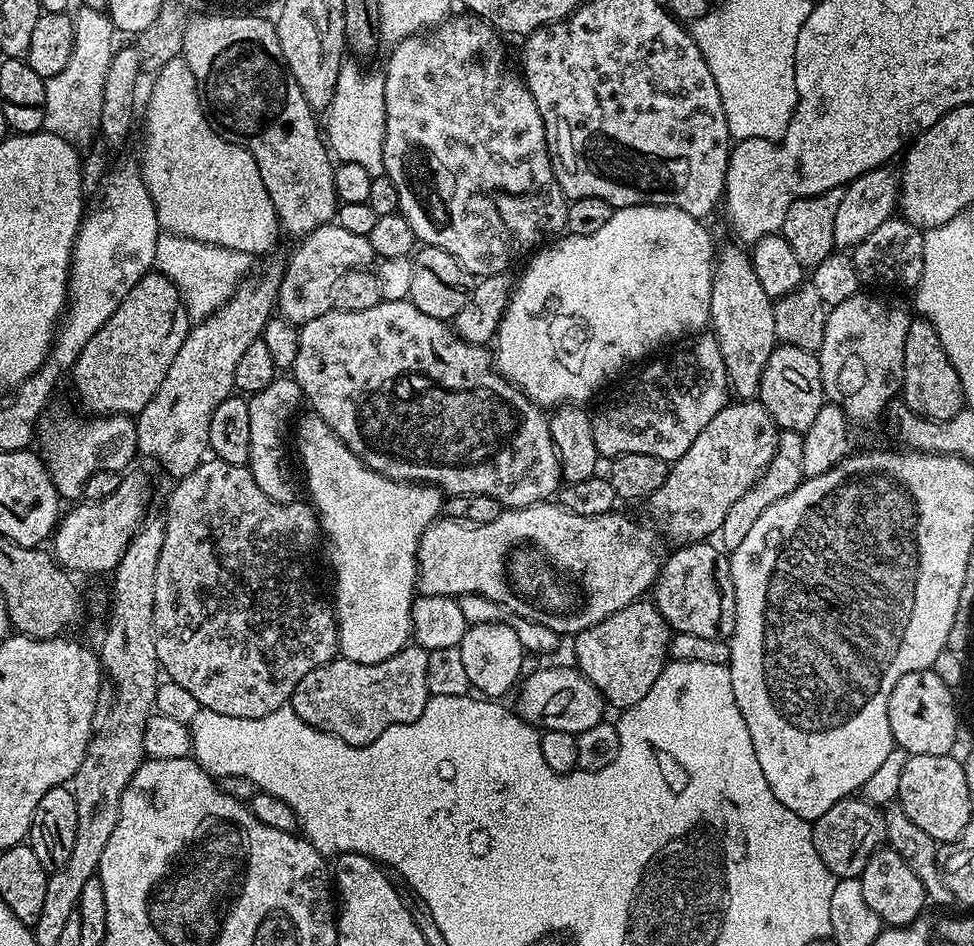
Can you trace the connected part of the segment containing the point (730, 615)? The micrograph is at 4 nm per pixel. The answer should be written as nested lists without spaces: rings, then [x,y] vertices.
[[[689,542],[677,547],[676,553],[661,563],[656,583],[650,589],[650,599],[662,614],[662,618],[666,618],[668,627],[673,633],[698,634],[698,638],[719,640],[732,635],[736,599],[728,565],[729,557],[720,556],[721,549],[713,544]]]

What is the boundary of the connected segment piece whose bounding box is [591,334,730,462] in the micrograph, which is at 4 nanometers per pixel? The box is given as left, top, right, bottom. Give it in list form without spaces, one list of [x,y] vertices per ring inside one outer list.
[[[700,334],[692,342],[692,353],[688,356],[692,368],[686,369],[685,372],[679,372],[676,368],[664,372],[663,362],[653,359],[648,362],[653,362],[653,364],[643,365],[645,368],[633,378],[632,384],[626,385],[621,392],[614,393],[597,412],[591,413],[594,446],[600,451],[601,457],[615,458],[626,454],[650,454],[667,462],[682,458],[682,454],[686,454],[686,450],[694,446],[694,438],[702,434],[710,418],[714,418],[714,414],[718,414],[718,410],[722,410],[724,405],[729,403],[730,389],[726,364],[722,362],[722,350],[718,346],[715,335]]]

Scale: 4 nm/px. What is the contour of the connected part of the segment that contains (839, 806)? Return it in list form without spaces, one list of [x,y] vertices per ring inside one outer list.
[[[863,798],[840,800],[822,818],[812,824],[814,850],[818,850],[818,858],[826,862],[832,875],[842,880],[855,880],[870,862],[876,849],[886,841],[886,822],[883,811],[877,805]]]

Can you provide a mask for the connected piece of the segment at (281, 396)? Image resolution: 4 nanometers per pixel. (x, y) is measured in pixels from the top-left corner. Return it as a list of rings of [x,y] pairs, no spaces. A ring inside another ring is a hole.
[[[278,376],[272,380],[265,390],[251,395],[248,403],[250,410],[250,458],[247,467],[254,476],[254,482],[272,501],[280,504],[293,503],[296,499],[298,484],[291,466],[288,464],[290,456],[290,433],[299,415],[300,404],[303,405],[304,395],[300,384],[293,378]],[[288,442],[288,448],[286,446]]]

